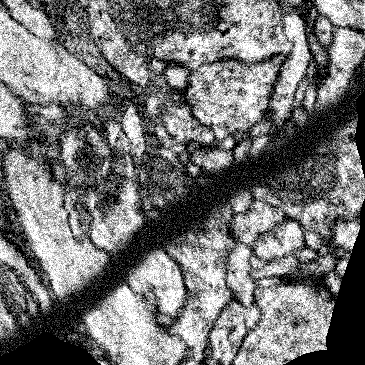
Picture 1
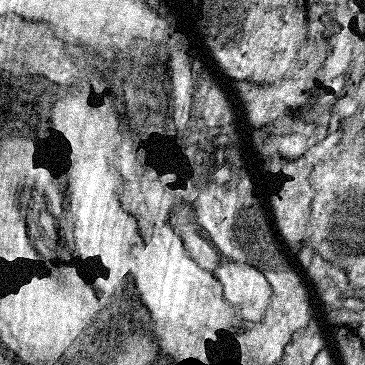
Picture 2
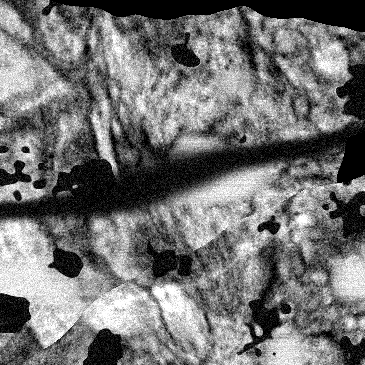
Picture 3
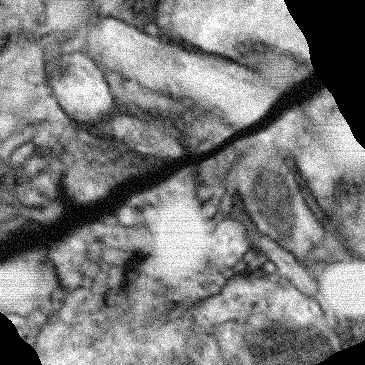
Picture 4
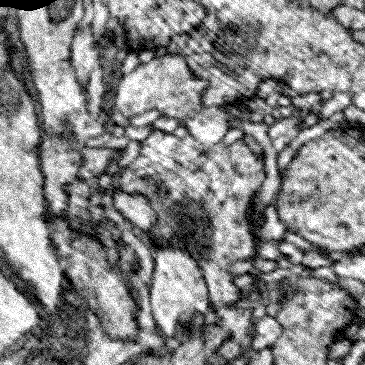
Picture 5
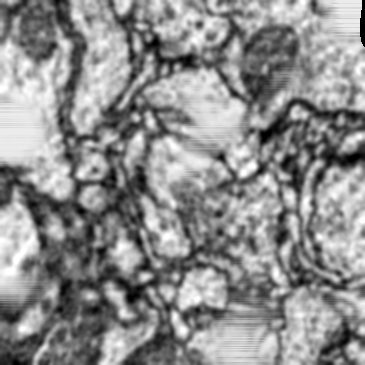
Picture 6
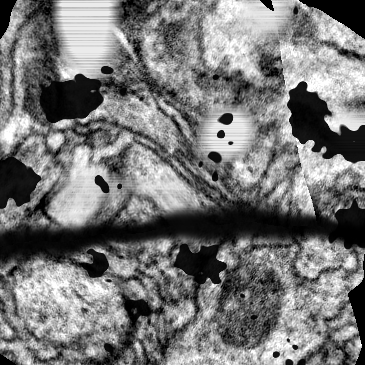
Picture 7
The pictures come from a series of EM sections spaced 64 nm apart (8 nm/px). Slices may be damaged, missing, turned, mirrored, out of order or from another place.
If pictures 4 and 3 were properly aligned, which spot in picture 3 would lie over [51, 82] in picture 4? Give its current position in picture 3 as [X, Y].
[202, 351]

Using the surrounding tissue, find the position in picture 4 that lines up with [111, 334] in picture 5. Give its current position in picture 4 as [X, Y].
[110, 20]

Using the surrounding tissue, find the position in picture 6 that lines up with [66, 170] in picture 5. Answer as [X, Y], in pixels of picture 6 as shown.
[94, 130]

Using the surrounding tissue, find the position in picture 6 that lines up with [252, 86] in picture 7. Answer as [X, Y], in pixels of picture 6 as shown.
[25, 190]

